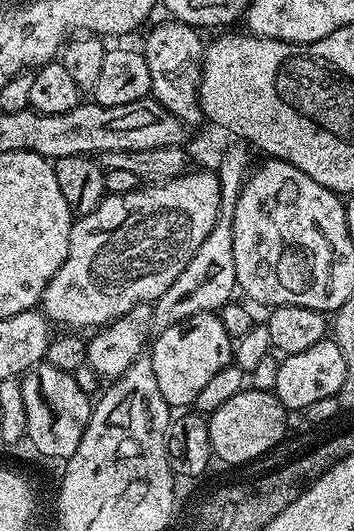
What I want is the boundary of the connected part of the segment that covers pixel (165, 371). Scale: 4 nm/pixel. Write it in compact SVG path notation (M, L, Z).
M201 313L161 330L153 338L152 348L148 353L156 371L160 395L164 395L171 407L193 406L200 390L210 380L216 379L216 371L224 371L224 367L231 364L234 347L235 342L228 335L228 331L224 331L224 323L214 313Z

